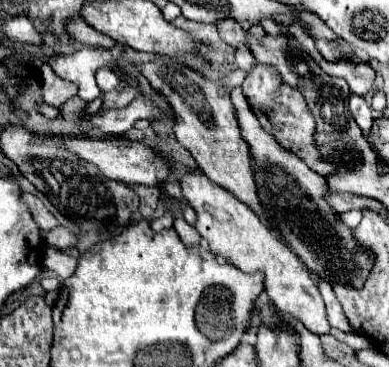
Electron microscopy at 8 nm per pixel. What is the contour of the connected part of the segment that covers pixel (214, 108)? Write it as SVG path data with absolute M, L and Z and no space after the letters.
M140 64L140 72L150 80L150 84L162 92L170 106L176 112L176 138L178 142L188 148L198 162L198 168L218 186L226 188L230 194L234 194L238 200L248 204L260 218L264 218L268 224L270 216L264 212L264 206L260 204L258 190L256 190L256 180L252 172L252 156L248 142L242 140L240 126L236 120L236 108L232 104L230 92L232 88L242 85L247 74L238 68L224 79L224 82L212 82L202 78L200 74L192 72L190 68L184 68L182 74L154 74L152 64Z

